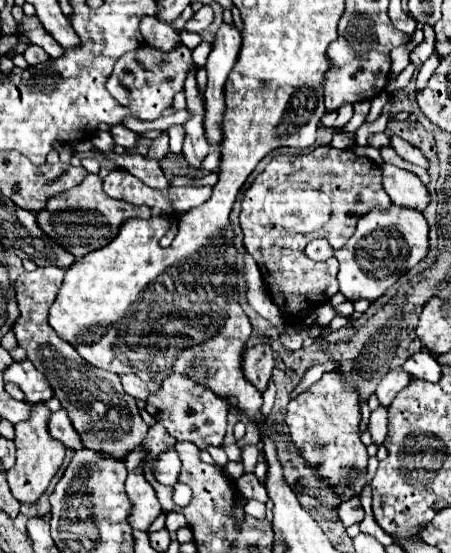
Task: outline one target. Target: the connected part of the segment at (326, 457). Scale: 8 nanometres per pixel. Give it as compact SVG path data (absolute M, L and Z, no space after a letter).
M324 373L306 393L286 407L286 425L302 459L318 469L318 481L326 483L342 501L360 497L366 485L352 485L352 477L364 477L368 467L366 445L360 441L358 391L340 373Z

